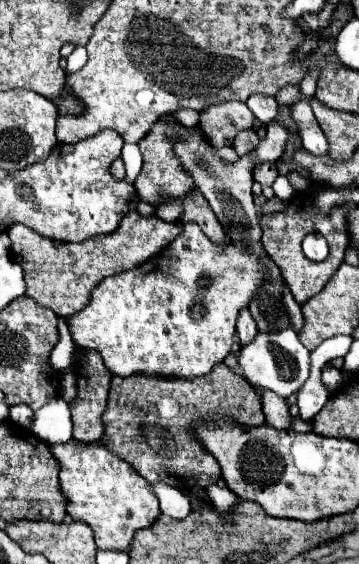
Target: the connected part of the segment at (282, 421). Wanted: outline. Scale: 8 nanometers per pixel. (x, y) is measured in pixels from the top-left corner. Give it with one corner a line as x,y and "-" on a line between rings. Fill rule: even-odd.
263,392
261,402
263,402
265,422
269,426
273,426
273,428
291,428
293,426
293,416
289,414
289,404
285,398
275,396
275,392

